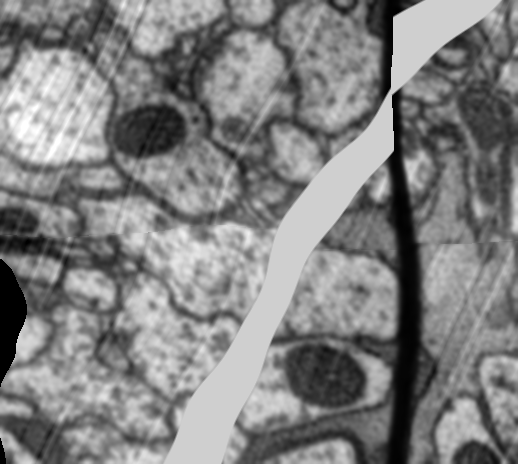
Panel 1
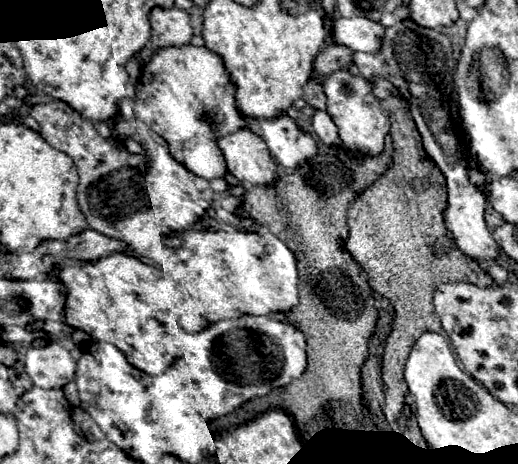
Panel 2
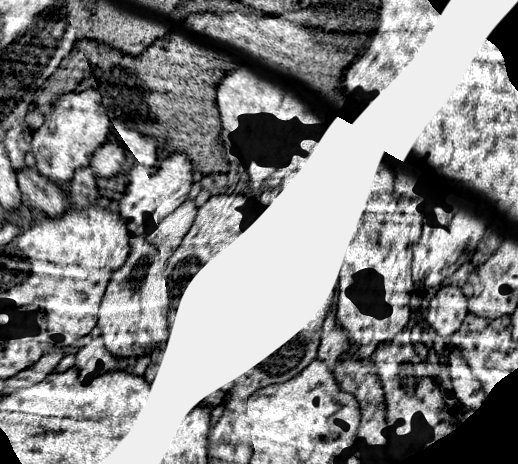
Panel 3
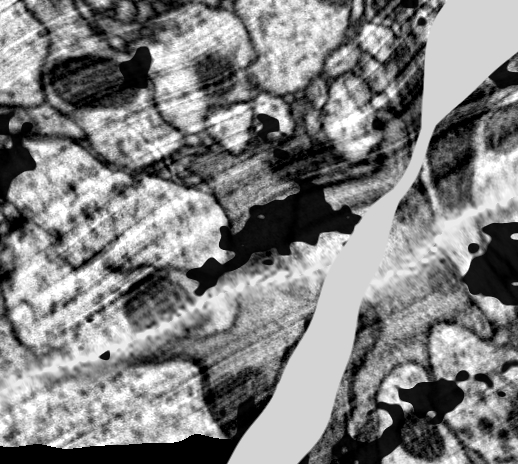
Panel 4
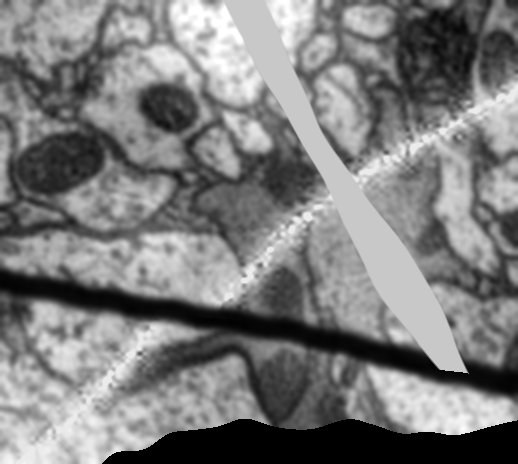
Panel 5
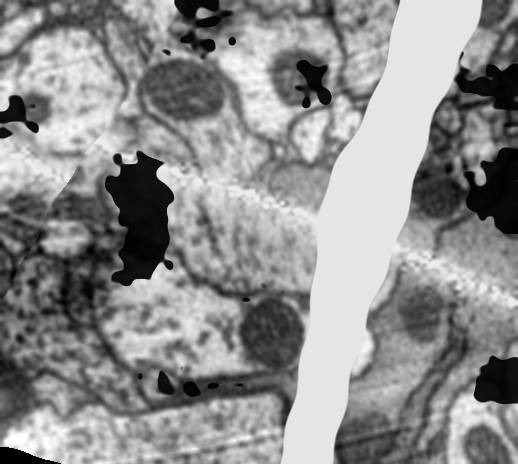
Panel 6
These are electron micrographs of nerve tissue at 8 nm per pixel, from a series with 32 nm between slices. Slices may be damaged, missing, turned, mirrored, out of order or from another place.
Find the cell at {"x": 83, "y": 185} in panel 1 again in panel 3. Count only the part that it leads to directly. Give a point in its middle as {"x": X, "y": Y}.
{"x": 333, "y": 345}

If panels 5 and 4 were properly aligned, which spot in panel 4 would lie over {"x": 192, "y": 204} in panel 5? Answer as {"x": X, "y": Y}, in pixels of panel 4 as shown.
{"x": 188, "y": 164}

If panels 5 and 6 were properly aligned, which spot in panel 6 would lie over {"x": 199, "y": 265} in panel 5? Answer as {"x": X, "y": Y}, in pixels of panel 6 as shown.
{"x": 293, "y": 237}

